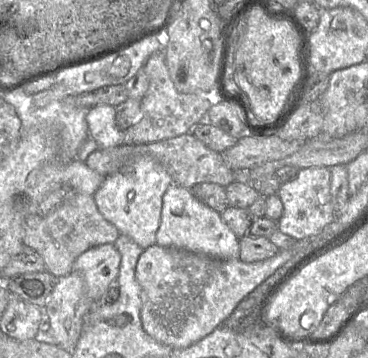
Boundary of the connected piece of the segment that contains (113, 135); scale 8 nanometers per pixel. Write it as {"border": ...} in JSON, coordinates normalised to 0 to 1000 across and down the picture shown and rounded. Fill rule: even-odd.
{"border":[[[269,293],[239,307],[234,318],[239,374],[272,416],[334,405],[340,366],[315,344],[315,302],[302,293]]]}

